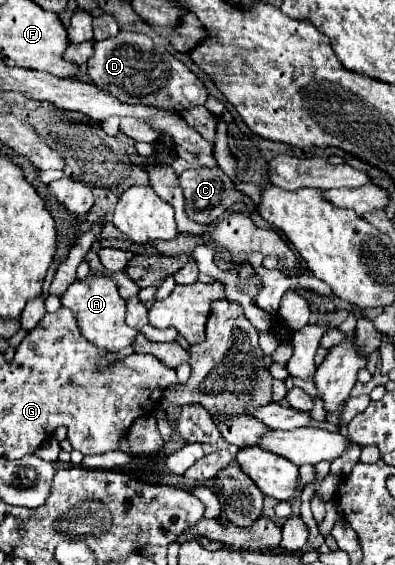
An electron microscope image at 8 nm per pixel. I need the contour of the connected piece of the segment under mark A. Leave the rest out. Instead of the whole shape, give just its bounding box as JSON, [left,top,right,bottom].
[62,275,136,351]

